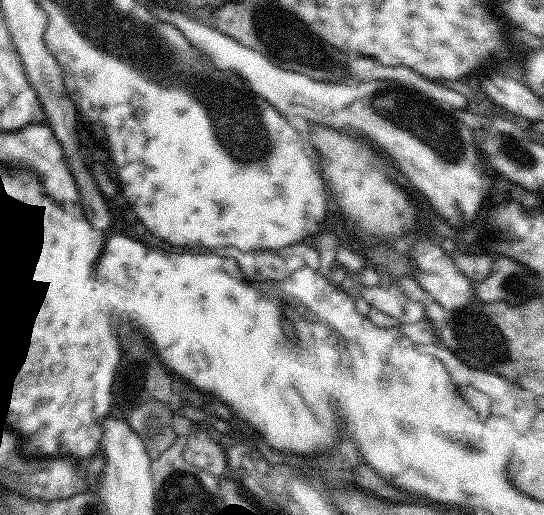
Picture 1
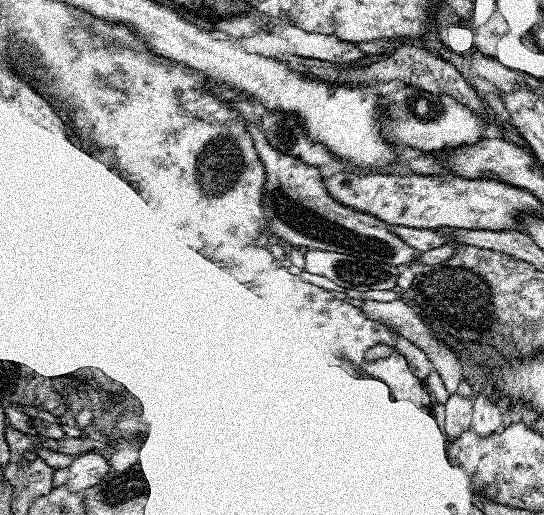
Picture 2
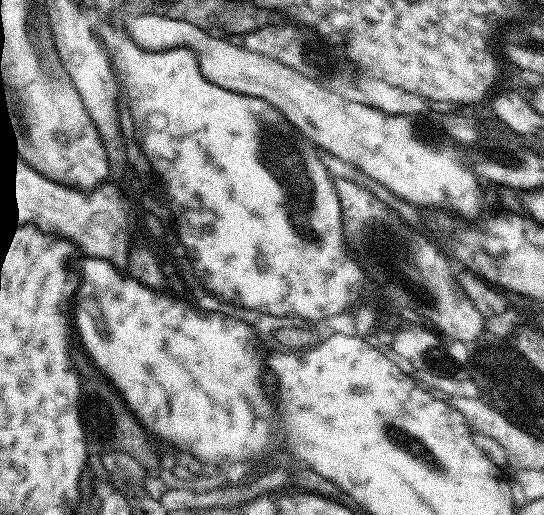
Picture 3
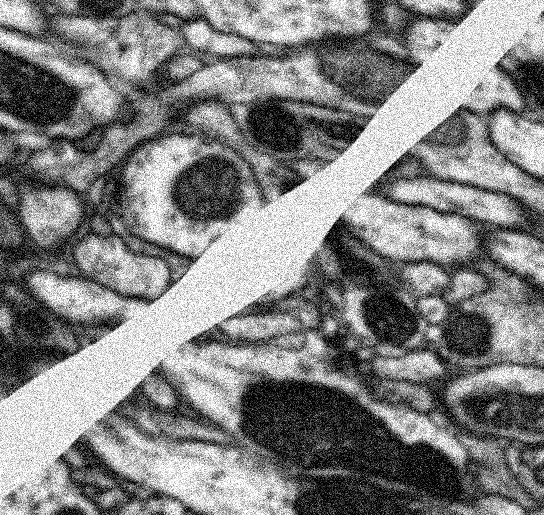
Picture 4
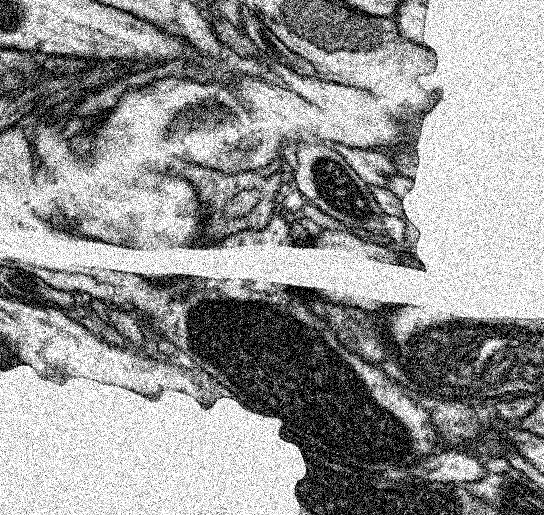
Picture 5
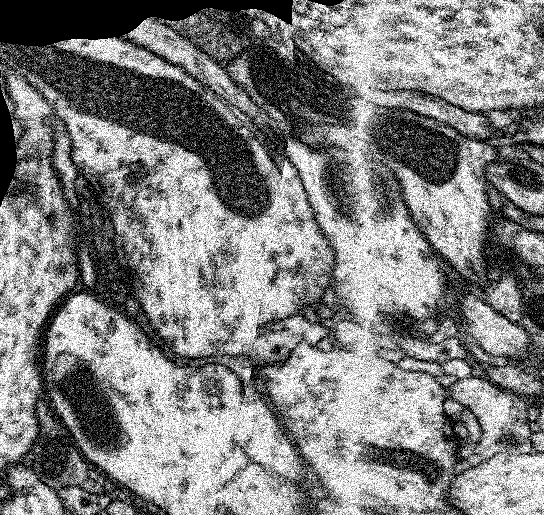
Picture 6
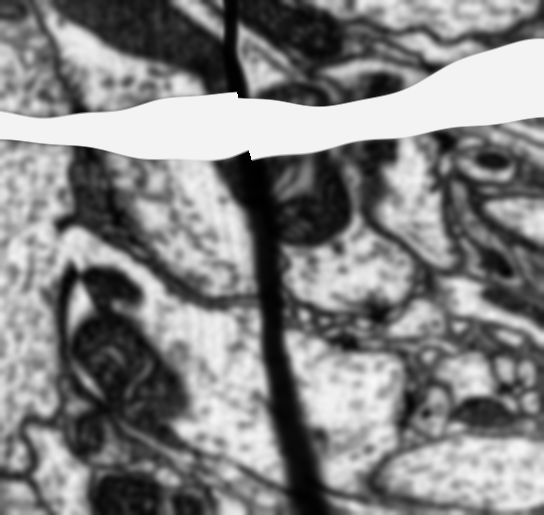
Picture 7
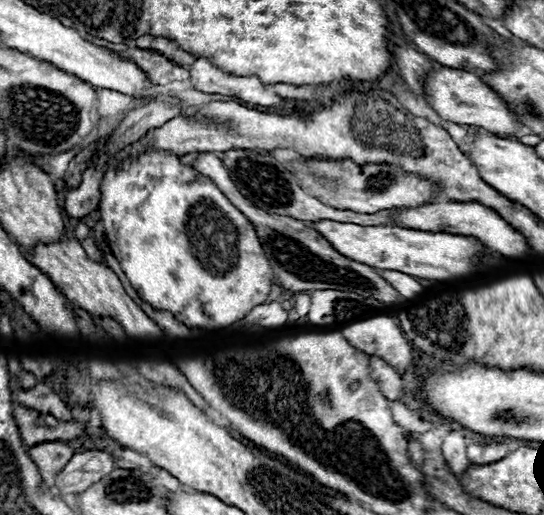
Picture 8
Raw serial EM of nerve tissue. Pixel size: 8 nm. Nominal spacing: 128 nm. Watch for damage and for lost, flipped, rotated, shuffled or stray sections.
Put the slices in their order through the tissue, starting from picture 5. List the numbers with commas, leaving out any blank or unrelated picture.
5, 4, 8, 2, 3, 1, 6, 7

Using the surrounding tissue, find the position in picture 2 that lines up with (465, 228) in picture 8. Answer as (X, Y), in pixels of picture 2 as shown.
(475, 170)

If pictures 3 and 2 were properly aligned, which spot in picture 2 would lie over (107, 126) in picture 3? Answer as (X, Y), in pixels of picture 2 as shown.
(31, 71)

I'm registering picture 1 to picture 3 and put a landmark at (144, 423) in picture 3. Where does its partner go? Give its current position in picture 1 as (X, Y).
(175, 353)

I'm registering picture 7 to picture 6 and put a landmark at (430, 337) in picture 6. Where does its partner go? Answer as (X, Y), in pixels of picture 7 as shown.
(387, 311)

